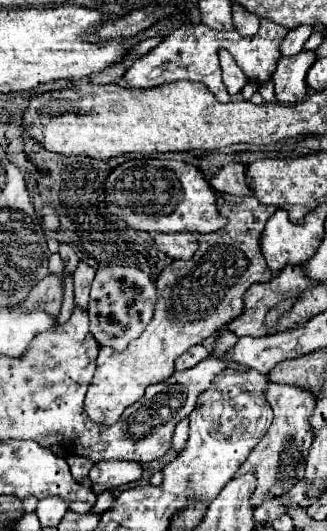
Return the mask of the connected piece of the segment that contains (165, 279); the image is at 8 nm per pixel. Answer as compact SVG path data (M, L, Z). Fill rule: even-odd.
M221 192L217 194L217 204L219 212L229 220L227 226L211 234L199 234L197 254L191 260L171 262L159 274L155 282L155 314L143 334L125 352L99 350L97 370L85 396L85 412L93 422L105 426L117 422L123 410L137 402L149 384L163 382L175 372L173 362L177 356L201 344L243 312L243 294L251 284L273 278L261 256L259 238L265 222L277 208L265 206L257 198L239 198Z

